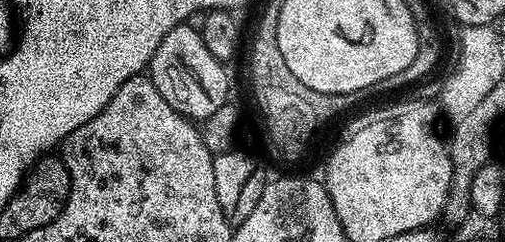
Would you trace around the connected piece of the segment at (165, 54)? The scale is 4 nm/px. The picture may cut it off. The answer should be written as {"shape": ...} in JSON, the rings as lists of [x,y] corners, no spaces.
{"shape":[[[183,23],[180,27],[169,29],[157,45],[157,53],[153,53],[149,68],[149,78],[157,85],[157,93],[177,109],[186,119],[202,121],[213,117],[223,103],[228,102],[227,95],[228,68],[213,53],[205,49],[205,41],[197,29],[189,29]]]}

